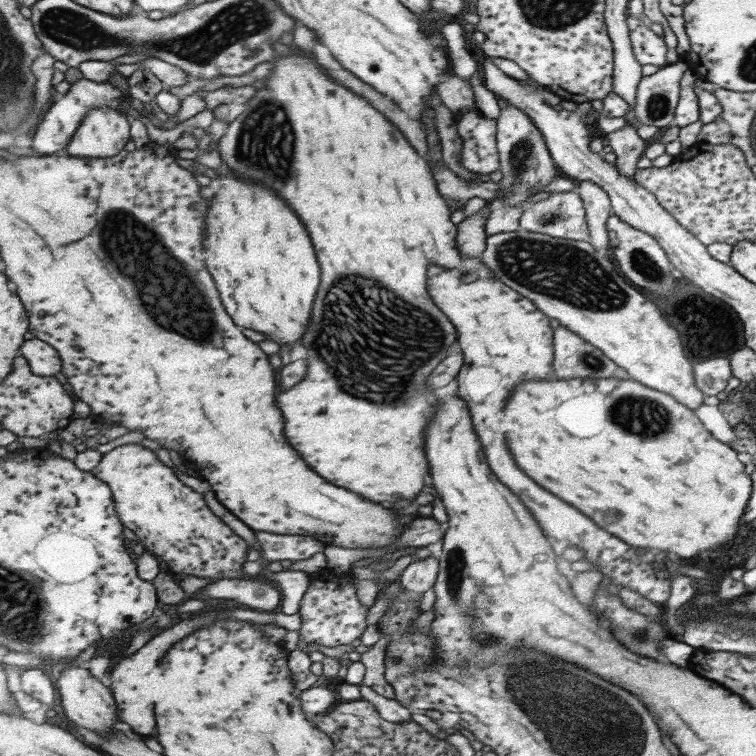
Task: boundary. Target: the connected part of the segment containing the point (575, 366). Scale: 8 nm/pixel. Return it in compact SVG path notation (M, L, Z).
M560 325L554 330L554 344L556 360L554 360L555 374L559 379L565 378L611 378L617 370L612 360L605 358L600 349L581 340L581 336Z

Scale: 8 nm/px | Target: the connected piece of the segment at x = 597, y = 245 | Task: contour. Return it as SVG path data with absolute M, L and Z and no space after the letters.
M587 180L580 181L578 189L589 233L587 242L605 256L610 250L607 229L610 201L603 190Z

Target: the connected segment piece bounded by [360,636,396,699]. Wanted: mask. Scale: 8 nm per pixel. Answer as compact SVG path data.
M380 639L369 649L361 654L361 661L366 666L365 686L369 686L373 691L389 699L396 699L396 692L393 686L387 682L386 672L386 652L388 650L387 640Z

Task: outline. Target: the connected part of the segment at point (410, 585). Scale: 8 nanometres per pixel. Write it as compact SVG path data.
M430 556L411 563L400 576L402 589L411 590L416 594L425 594L434 588L440 573L439 558Z

